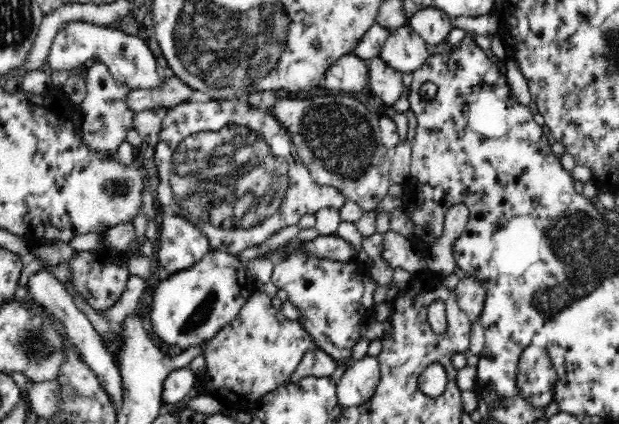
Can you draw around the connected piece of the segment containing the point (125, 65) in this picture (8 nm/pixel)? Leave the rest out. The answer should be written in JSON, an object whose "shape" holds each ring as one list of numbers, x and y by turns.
{"shape":[[72,21,66,23,62,29,57,31,49,54,47,55,47,66,51,73,74,74,84,70,88,59,98,57,109,74,122,85,133,91,142,89,160,89,163,79,156,72,156,58,150,47,137,37,120,29,107,28,105,25,95,25,88,21]]}

